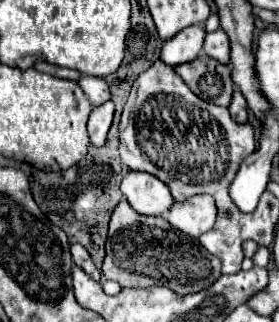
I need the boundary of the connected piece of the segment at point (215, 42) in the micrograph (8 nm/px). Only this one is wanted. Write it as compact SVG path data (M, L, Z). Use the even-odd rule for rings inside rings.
M222 29L206 35L204 53L206 53L208 57L216 59L218 63L228 63L228 61L230 61L230 43L228 43L228 37L224 35Z

